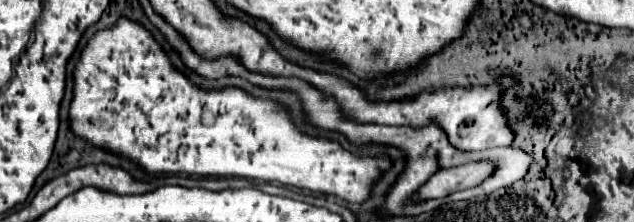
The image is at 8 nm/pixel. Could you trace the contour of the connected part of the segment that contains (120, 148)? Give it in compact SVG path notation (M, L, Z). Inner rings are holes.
M119 19L111 29L103 29L99 33L93 35L93 39L87 43L87 47L81 53L81 59L77 61L75 67L75 97L69 109L71 115L71 129L75 135L81 135L85 139L89 139L89 143L105 147L117 155L123 155L135 163L139 163L147 173L187 173L187 175L233 175L233 177L245 177L245 179L257 179L257 181L274 182L285 187L295 189L309 189L309 191L325 191L329 195L341 197L349 203L363 203L369 197L371 185L381 177L381 171L387 169L391 165L391 161L387 157L379 157L379 159L363 159L357 157L349 151L345 151L337 141L327 141L327 139L313 139L307 137L303 133L297 131L297 127L291 121L291 115L279 107L275 101L265 101L265 99L257 99L241 89L225 89L225 91L199 91L185 75L181 75L177 69L173 69L169 57L165 51L161 51L161 47L157 45L157 41L151 37L151 33L147 33L141 25L129 21L129 19Z

